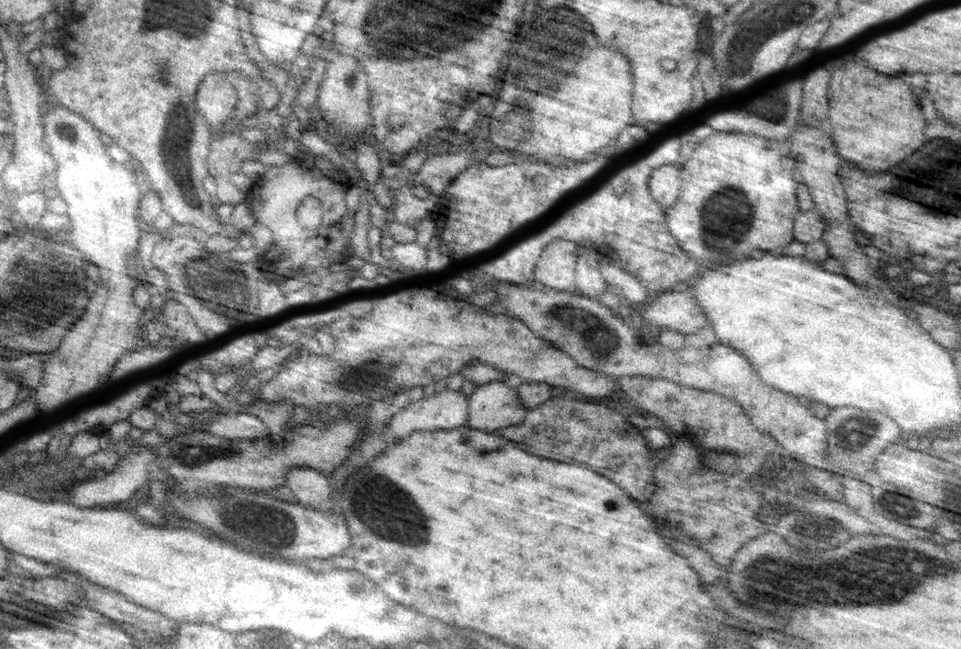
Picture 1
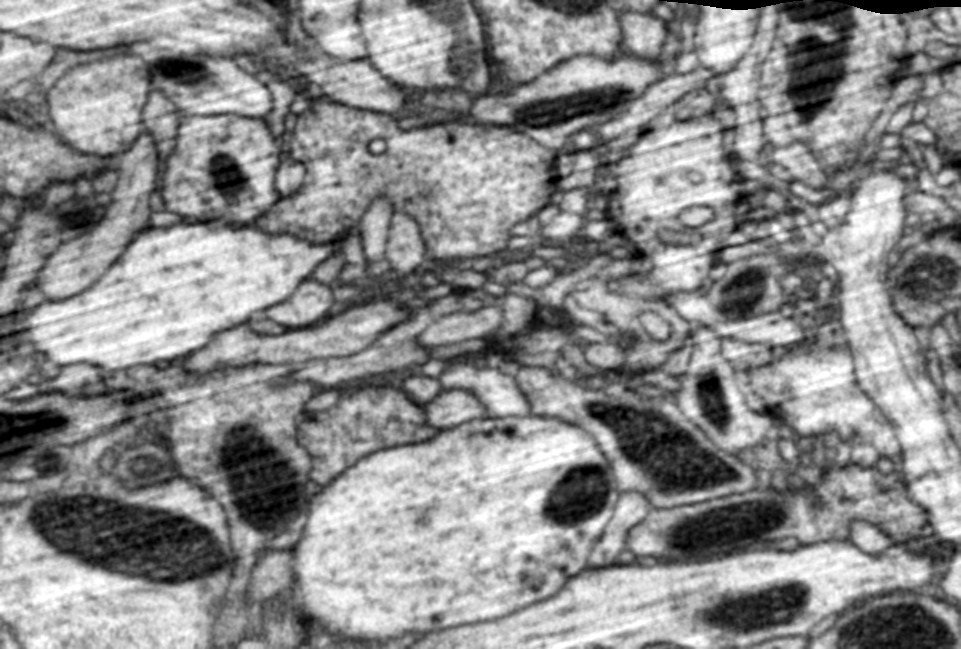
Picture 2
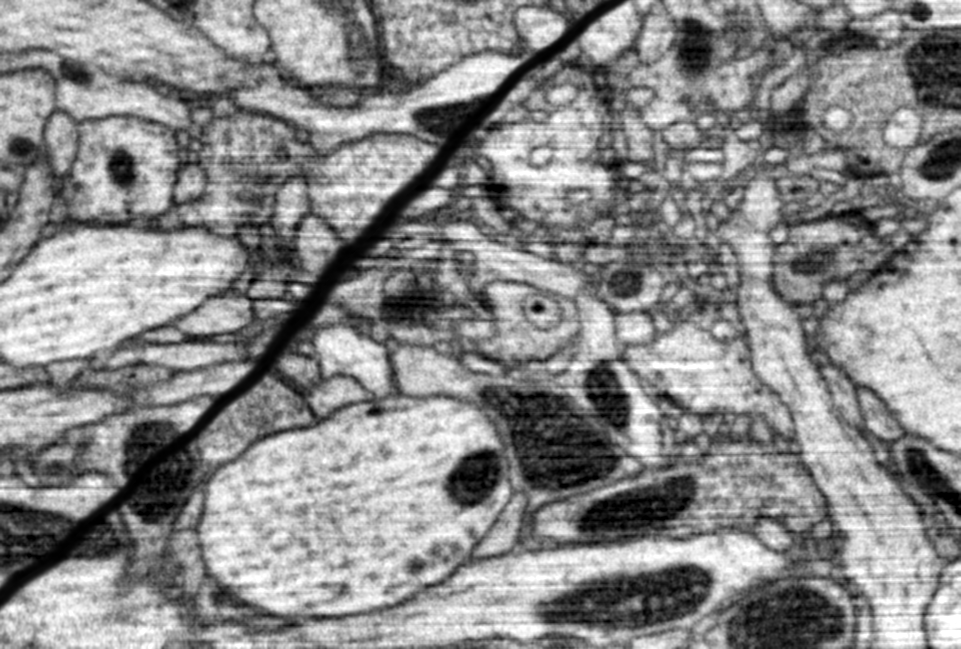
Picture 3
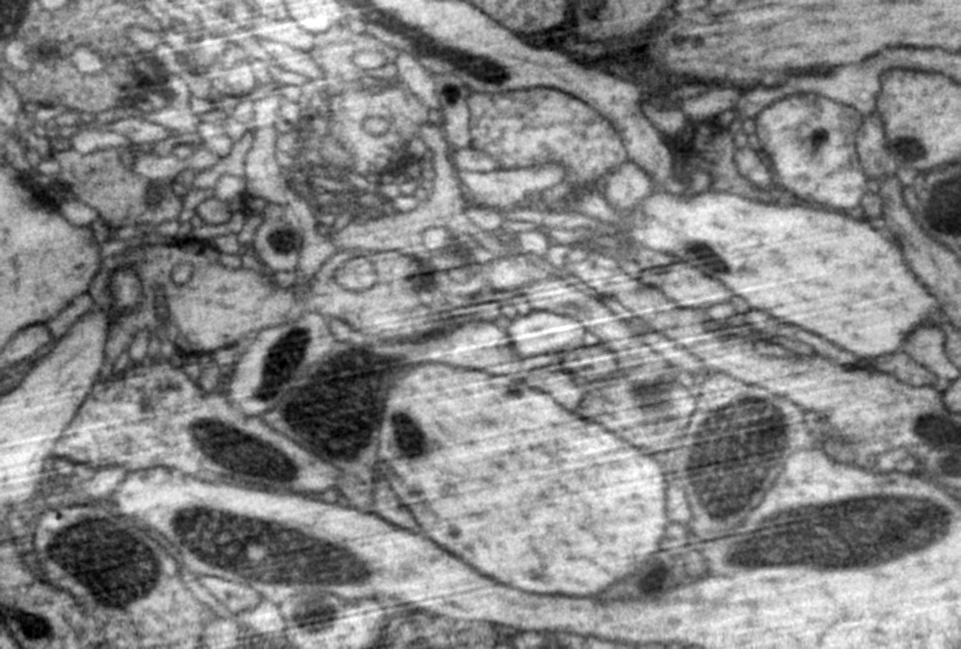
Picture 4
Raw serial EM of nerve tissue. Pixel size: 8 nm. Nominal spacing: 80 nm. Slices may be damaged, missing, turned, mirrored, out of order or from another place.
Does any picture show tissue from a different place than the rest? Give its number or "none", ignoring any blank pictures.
none

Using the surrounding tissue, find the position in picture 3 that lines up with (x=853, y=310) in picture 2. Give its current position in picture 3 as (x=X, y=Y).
(x=742, y=295)

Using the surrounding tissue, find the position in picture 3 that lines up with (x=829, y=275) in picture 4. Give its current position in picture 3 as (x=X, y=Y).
(x=92, y=286)

